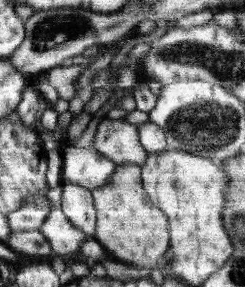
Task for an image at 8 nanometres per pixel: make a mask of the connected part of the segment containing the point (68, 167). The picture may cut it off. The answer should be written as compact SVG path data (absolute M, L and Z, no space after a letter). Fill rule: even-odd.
M65 145L58 153L64 157L62 183L77 184L91 191L106 186L118 166L91 146Z

